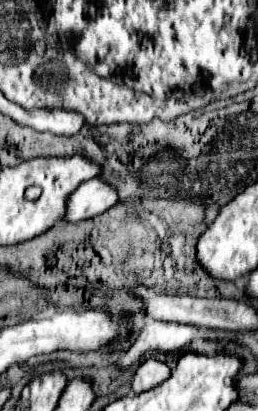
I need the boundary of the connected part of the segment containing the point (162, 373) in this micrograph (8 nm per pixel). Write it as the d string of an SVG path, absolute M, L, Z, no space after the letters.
M146 360L138 366L136 374L134 374L134 380L132 380L132 390L136 394L142 394L146 390L152 390L156 388L158 384L162 384L166 378L170 378L170 368L160 362L160 360Z

